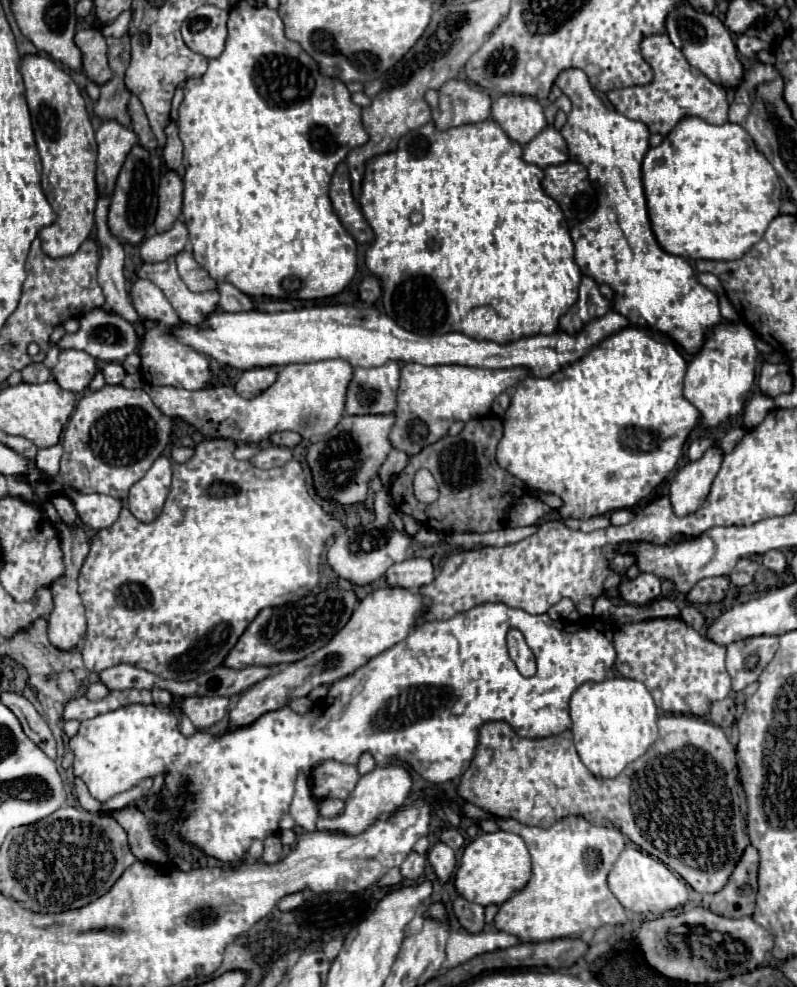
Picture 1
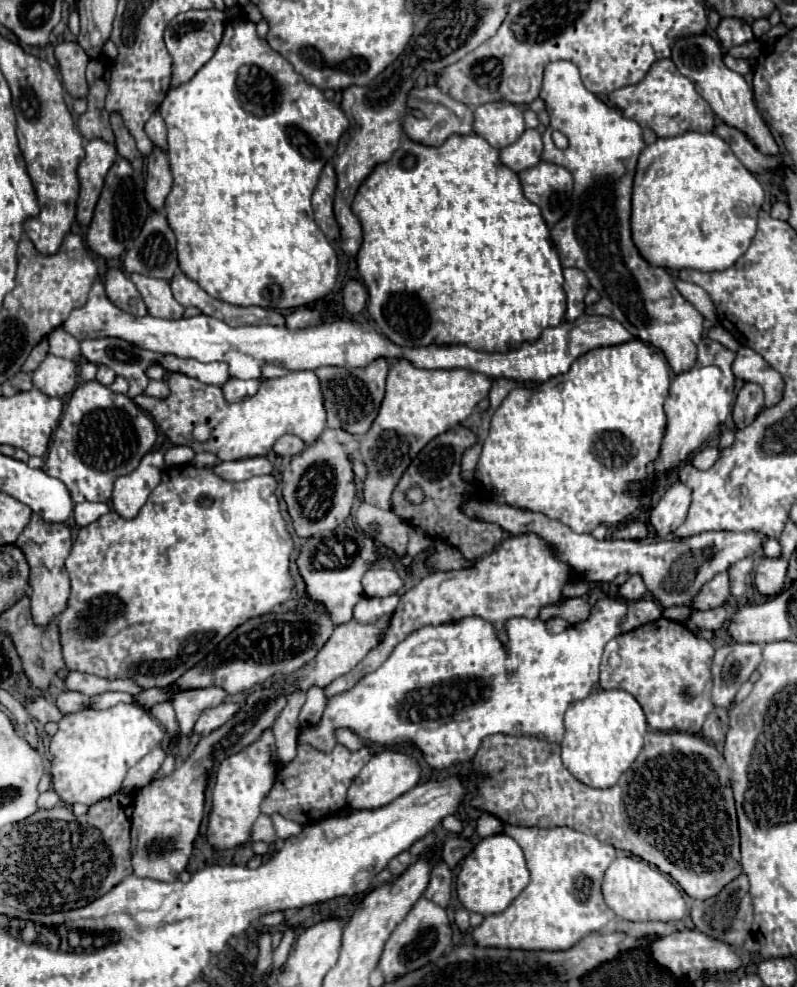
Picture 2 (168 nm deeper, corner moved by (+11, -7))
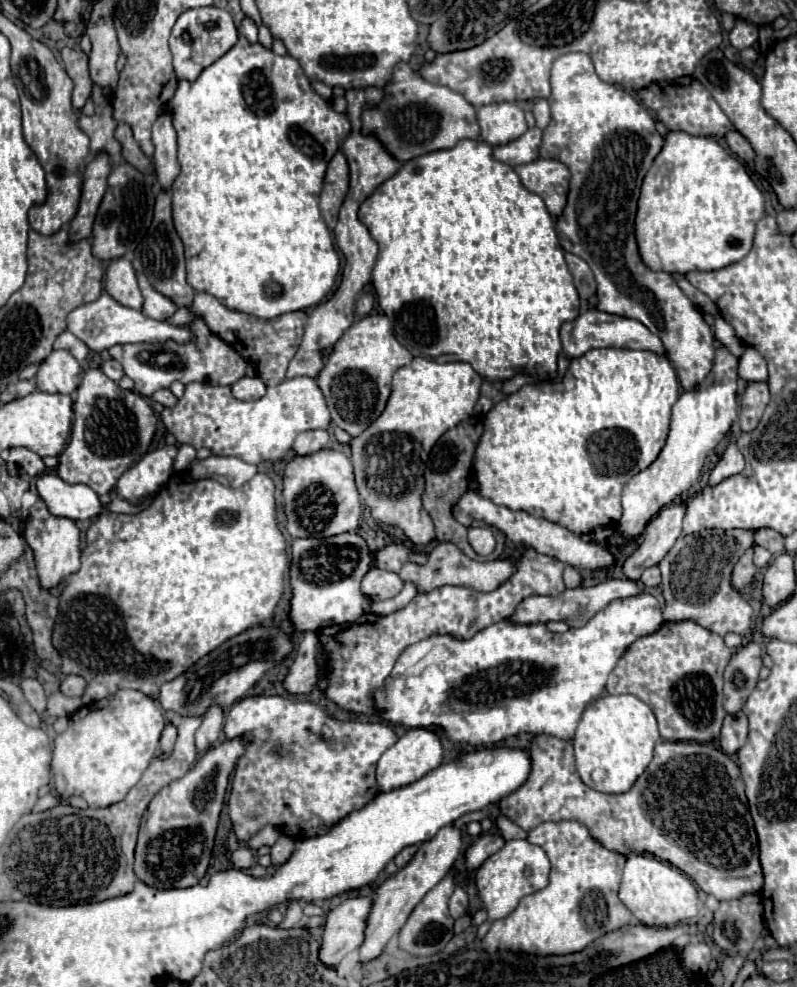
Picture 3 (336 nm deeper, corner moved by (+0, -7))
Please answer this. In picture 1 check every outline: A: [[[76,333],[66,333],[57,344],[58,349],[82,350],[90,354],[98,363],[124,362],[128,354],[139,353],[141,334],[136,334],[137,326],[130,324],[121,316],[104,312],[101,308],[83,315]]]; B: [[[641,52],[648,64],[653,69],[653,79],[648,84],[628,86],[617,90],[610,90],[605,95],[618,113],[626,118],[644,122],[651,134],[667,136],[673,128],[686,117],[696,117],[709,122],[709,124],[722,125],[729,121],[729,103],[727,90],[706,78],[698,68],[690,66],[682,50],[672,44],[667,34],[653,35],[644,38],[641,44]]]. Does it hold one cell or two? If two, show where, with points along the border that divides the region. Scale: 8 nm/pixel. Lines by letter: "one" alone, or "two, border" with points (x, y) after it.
A: one
B: one

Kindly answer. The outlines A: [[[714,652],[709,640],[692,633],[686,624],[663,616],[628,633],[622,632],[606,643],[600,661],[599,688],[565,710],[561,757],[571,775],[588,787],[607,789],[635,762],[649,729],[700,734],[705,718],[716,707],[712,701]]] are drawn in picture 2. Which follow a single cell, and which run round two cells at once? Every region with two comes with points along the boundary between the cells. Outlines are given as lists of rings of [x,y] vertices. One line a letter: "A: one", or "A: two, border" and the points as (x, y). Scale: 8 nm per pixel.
A: two, border (599, 688), (622, 688), (626, 690), (641, 707), (649, 728)

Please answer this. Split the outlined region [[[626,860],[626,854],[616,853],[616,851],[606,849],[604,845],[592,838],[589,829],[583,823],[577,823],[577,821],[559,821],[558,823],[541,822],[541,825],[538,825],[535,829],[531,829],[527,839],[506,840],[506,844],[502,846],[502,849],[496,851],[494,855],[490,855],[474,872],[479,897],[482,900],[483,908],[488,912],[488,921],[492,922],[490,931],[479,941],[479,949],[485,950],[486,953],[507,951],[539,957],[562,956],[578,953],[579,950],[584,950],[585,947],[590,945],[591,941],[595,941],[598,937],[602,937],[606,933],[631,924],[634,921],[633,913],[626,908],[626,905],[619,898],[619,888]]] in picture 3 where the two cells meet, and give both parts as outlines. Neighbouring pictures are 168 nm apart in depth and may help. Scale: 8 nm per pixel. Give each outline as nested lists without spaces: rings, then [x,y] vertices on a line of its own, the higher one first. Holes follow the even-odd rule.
[[[577,821],[541,822],[541,825],[531,829],[527,841],[539,845],[548,855],[551,863],[548,885],[532,895],[523,897],[508,917],[492,922],[490,931],[479,941],[479,949],[485,950],[486,953],[507,951],[539,957],[562,956],[578,953],[579,950],[584,950],[590,945],[591,941],[634,921],[633,913],[619,898],[619,888],[627,860],[626,854],[606,849],[592,838],[589,829],[583,823]]]
[[[527,839],[506,840],[502,849],[490,855],[474,872],[479,897],[483,908],[488,912],[488,921],[494,922],[508,917],[523,897],[547,887],[550,871],[551,863],[542,847]]]

